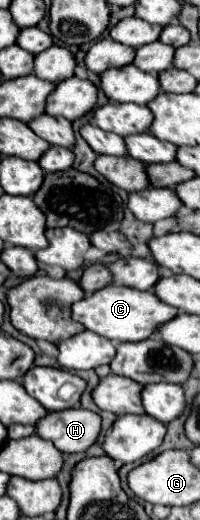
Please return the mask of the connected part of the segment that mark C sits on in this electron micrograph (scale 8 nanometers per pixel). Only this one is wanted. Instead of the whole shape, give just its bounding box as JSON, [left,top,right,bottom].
[72,286,178,342]

